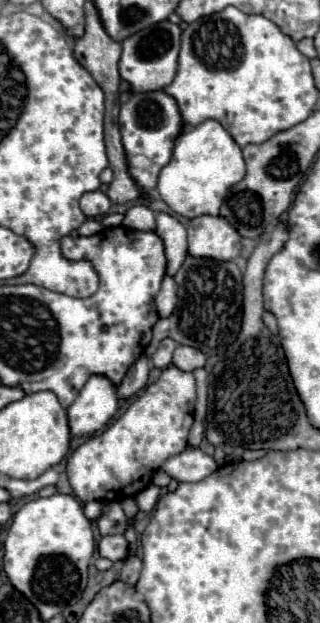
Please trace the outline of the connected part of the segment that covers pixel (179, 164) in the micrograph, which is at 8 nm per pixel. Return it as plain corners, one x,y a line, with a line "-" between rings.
206,120
178,136
172,162
162,168
156,190
160,198
184,218
196,218
204,214
218,216
228,188
240,182
244,172
246,164
242,158
242,148
218,120

